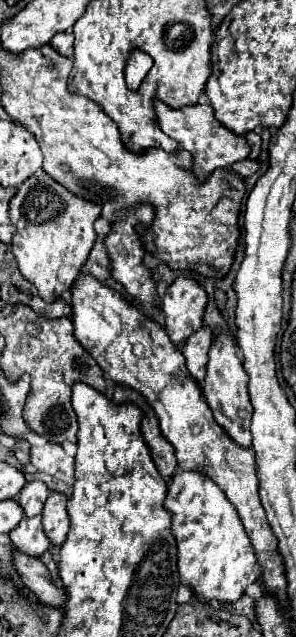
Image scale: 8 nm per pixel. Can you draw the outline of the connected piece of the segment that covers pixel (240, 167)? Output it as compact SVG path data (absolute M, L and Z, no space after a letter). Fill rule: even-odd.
M241 160L241 162L235 162L235 164L231 166L231 170L237 172L241 178L251 176L257 168L259 168L259 162L257 162L257 160Z

